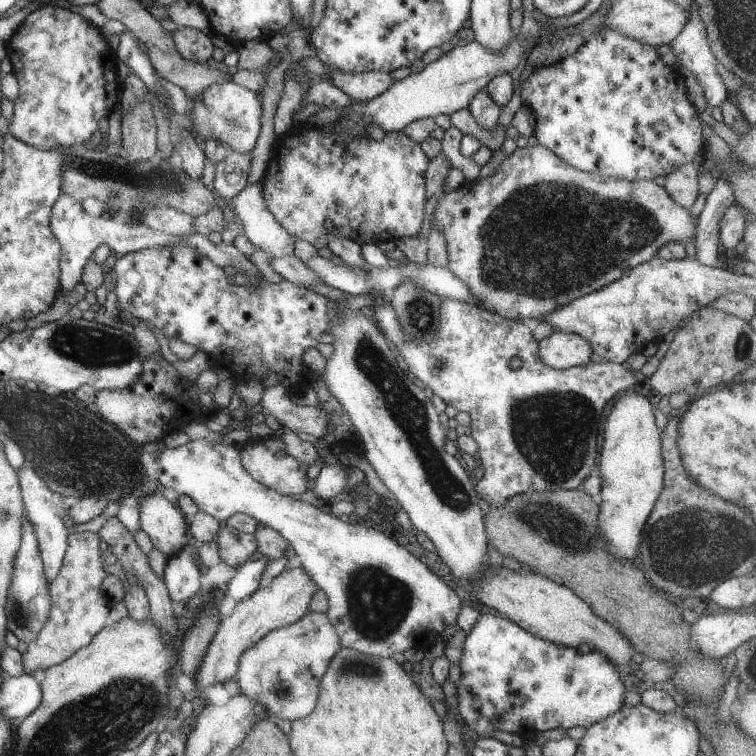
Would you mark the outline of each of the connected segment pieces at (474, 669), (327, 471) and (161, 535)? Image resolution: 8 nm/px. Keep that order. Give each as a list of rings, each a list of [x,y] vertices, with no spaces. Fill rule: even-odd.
[[[489,613],[480,615],[471,631],[466,634],[462,650],[459,664],[461,677],[455,684],[460,695],[457,711],[465,726],[473,732],[474,738],[485,734],[485,722],[481,721],[481,716],[485,716],[485,710],[503,710],[503,714],[517,714],[517,718],[523,724],[533,724],[525,726],[527,730],[540,734],[556,728],[567,731],[579,726],[587,729],[623,707],[625,690],[619,680],[621,674],[599,652],[591,650],[577,656],[575,649],[553,645],[536,638],[508,619]]]
[[[324,464],[317,477],[310,483],[310,489],[319,499],[328,502],[330,498],[345,490],[349,476],[347,469],[348,467],[342,464],[335,464],[335,466]]]
[[[153,492],[143,497],[137,508],[140,530],[162,556],[173,557],[187,544],[188,518],[175,504]]]

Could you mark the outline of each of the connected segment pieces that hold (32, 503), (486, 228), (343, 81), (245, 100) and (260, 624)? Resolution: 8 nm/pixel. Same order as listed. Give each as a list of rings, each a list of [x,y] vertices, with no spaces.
[[[25,464],[19,471],[17,471],[18,486],[20,487],[20,494],[26,518],[31,522],[33,531],[38,543],[38,552],[40,560],[42,561],[42,570],[47,584],[51,583],[62,564],[62,559],[66,550],[67,530],[59,519],[51,504],[45,500],[45,496],[49,496],[51,492],[45,487],[45,484],[37,477],[29,465]]]
[[[539,144],[537,146],[526,146],[525,148],[516,148],[516,150],[507,156],[505,160],[501,160],[501,164],[495,168],[495,172],[491,174],[491,176],[487,176],[487,178],[478,178],[476,181],[473,182],[465,182],[461,186],[455,188],[455,190],[451,190],[443,194],[443,198],[439,198],[439,202],[437,203],[437,207],[433,211],[434,219],[431,221],[431,225],[435,225],[438,227],[442,234],[444,235],[446,241],[446,254],[447,254],[447,261],[448,264],[446,268],[454,275],[457,276],[458,280],[461,280],[461,283],[468,289],[469,295],[473,298],[474,304],[476,307],[479,307],[483,311],[487,313],[491,312],[495,314],[497,317],[501,318],[502,320],[509,320],[509,321],[519,321],[523,320],[523,318],[534,318],[537,321],[541,321],[545,316],[549,315],[549,312],[554,312],[557,308],[562,308],[566,306],[569,302],[572,302],[574,299],[578,297],[587,295],[587,293],[597,290],[618,278],[621,278],[625,273],[629,272],[630,268],[633,268],[635,265],[639,263],[643,263],[647,260],[651,260],[651,258],[655,257],[655,253],[661,246],[665,246],[668,242],[688,242],[689,239],[693,238],[695,240],[695,220],[696,218],[692,217],[687,208],[681,208],[678,204],[673,202],[673,199],[667,194],[664,187],[658,186],[652,180],[643,180],[637,179],[628,181],[625,179],[616,179],[613,177],[608,176],[599,176],[597,174],[589,174],[586,171],[579,171],[575,169],[573,166],[566,164],[561,158],[555,156],[550,151],[547,151],[547,148],[541,147]]]
[[[331,68],[331,84],[345,93],[351,100],[367,101],[384,92],[394,82],[387,72],[370,71],[361,73],[341,73]]]
[[[231,80],[209,86],[204,92],[201,92],[201,95],[193,99],[195,103],[191,110],[191,118],[193,119],[194,129],[198,135],[205,139],[211,138],[224,143],[237,153],[250,152],[254,148],[261,125],[262,102],[257,100],[257,95],[257,93],[255,94],[255,92],[247,90],[247,88],[234,84]]]
[[[300,567],[284,569],[271,580],[269,586],[258,588],[248,598],[236,602],[232,614],[221,618],[218,623],[218,630],[192,677],[195,684],[194,694],[202,696],[202,691],[208,686],[222,684],[234,678],[240,655],[265,637],[267,632],[288,626],[302,618],[308,612],[308,603],[315,590],[313,582]]]

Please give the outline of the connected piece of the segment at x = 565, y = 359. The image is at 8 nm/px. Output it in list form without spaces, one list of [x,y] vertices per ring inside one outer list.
[[[554,331],[537,342],[537,359],[551,369],[572,368],[589,361],[591,346],[574,333]]]

